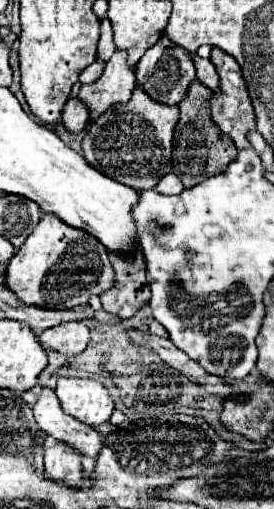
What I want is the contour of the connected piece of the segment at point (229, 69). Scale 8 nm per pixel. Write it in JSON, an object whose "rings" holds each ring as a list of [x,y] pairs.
{"rings":[[[213,47],[211,61],[213,61],[213,65],[215,65],[215,69],[217,69],[219,77],[221,77],[221,91],[211,99],[213,121],[219,125],[219,129],[223,129],[223,133],[227,133],[233,139],[237,149],[249,147],[247,133],[251,129],[255,129],[255,111],[253,111],[253,105],[251,105],[251,97],[247,93],[247,85],[243,81],[239,63],[229,53],[223,53],[219,47]]]}

